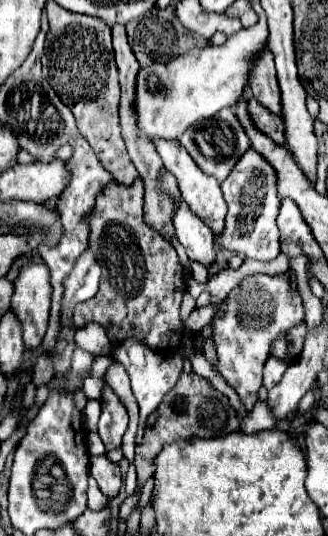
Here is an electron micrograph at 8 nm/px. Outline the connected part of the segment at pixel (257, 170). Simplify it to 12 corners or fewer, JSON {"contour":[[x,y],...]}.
{"contour":[[248,149],[222,181],[216,245],[276,259],[276,173]]}

